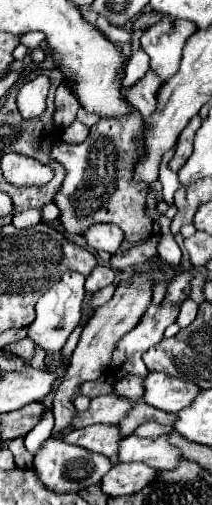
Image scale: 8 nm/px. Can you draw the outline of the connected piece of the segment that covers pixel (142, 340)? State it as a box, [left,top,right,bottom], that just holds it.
[111,302,181,382]

